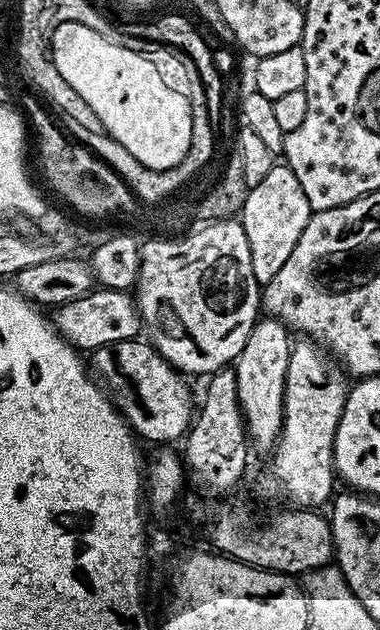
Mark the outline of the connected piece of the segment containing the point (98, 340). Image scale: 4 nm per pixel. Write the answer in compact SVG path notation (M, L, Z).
M95 287L88 295L72 303L57 306L53 310L52 320L59 335L79 351L93 351L112 343L135 340L144 329L137 300L124 289Z

